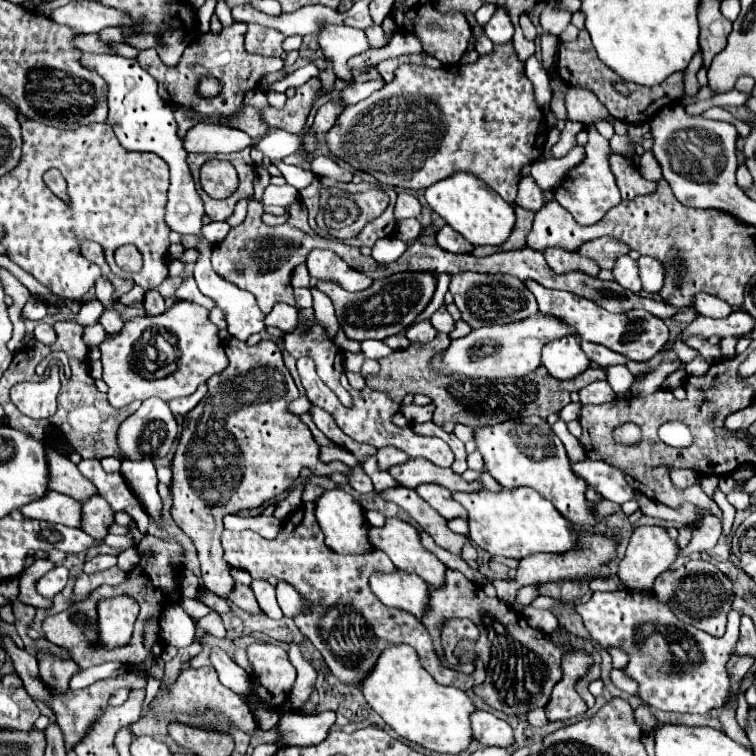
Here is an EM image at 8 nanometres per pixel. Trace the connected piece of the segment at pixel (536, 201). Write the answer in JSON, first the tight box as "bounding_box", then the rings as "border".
{"bounding_box":[515,177,543,211],"border":[[[523,177],[519,183],[519,193],[515,197],[515,205],[529,209],[529,211],[537,211],[543,207],[543,191],[535,185],[533,177]]]}

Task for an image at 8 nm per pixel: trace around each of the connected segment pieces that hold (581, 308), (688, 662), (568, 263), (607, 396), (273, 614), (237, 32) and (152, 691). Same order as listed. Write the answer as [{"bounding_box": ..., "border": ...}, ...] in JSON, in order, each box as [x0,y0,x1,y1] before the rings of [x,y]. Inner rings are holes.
[{"bounding_box":[525,281,669,363],"border":[[[527,281],[525,285],[535,295],[541,313],[551,313],[555,317],[561,317],[565,323],[573,325],[579,331],[581,339],[605,345],[607,349],[625,355],[629,361],[637,361],[637,363],[649,361],[669,341],[667,325],[661,319],[657,319],[655,315],[647,313],[647,311],[629,311],[629,313],[615,315],[615,313],[609,313],[609,311],[601,309],[597,303],[593,303],[589,299],[583,299],[583,297],[577,297],[569,291],[545,289],[545,287],[541,287],[539,283],[533,283],[533,281]]]},{"bounding_box":[575,591,739,715],"border":[[[597,591],[575,609],[581,613],[587,631],[597,643],[605,649],[621,647],[627,651],[629,665],[625,673],[639,683],[639,699],[645,705],[661,711],[703,715],[711,709],[721,709],[727,703],[731,681],[725,663],[739,637],[739,611],[729,611],[729,623],[723,637],[711,637],[705,631],[695,631],[679,621],[669,605],[653,597],[653,591]]]},{"bounding_box":[543,247,599,277],"border":[[[549,247],[549,249],[543,251],[543,255],[545,255],[545,259],[549,259],[549,267],[551,267],[557,275],[571,273],[571,271],[581,271],[581,273],[587,273],[587,275],[597,277],[597,273],[599,273],[599,265],[597,265],[593,259],[579,257],[579,255],[575,255],[575,253],[565,251],[565,249]]]},{"bounding_box":[579,381,615,405],"border":[[[595,381],[595,383],[591,383],[591,385],[587,385],[579,391],[583,405],[587,405],[587,403],[597,403],[597,405],[607,403],[607,401],[613,401],[613,395],[615,393],[611,391],[607,381]]]},{"bounding_box":[251,581,283,619],"border":[[[253,581],[251,583],[251,589],[259,601],[259,607],[261,611],[271,619],[281,619],[283,613],[275,601],[275,587],[267,581]]]},{"bounding_box":[141,23,284,117],"border":[[[233,23],[231,27],[223,27],[221,33],[217,33],[217,35],[209,31],[185,49],[179,65],[175,65],[175,67],[163,65],[155,49],[141,51],[141,57],[151,57],[151,75],[155,77],[155,81],[159,85],[161,99],[167,105],[171,105],[171,103],[173,105],[187,105],[187,107],[193,107],[193,109],[199,109],[199,105],[201,105],[201,113],[205,111],[205,113],[209,113],[209,117],[213,117],[213,115],[223,115],[223,117],[233,115],[243,105],[243,95],[251,89],[257,89],[263,75],[275,73],[284,66],[284,61],[280,57],[261,57],[261,55],[247,53],[245,47],[243,47],[245,33],[247,33],[245,23]],[[207,73],[213,73],[223,83],[223,91],[221,91],[219,97],[203,101],[203,99],[197,97],[195,89],[197,89],[199,75],[207,75]]]},{"bounding_box":[141,675,161,717],"border":[[[147,675],[147,695],[145,695],[145,701],[143,701],[143,707],[141,707],[141,717],[145,717],[145,709],[149,707],[149,703],[153,701],[153,697],[157,695],[157,691],[159,691],[159,687],[161,687],[161,683],[155,679],[155,677],[151,677],[151,675]]]}]

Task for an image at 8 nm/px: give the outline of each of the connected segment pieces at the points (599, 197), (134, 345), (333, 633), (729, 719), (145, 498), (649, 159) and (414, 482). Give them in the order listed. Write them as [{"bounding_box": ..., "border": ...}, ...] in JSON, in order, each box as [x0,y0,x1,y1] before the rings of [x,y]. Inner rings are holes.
[{"bounding_box":[545,125,623,225],"border":[[[589,125],[587,131],[589,131],[589,143],[585,145],[585,161],[581,161],[577,169],[571,169],[555,189],[549,189],[545,193],[545,203],[557,201],[561,207],[565,207],[575,217],[579,225],[593,225],[601,221],[601,217],[605,217],[605,213],[611,207],[623,201],[615,185],[615,177],[609,169],[609,157],[607,157],[609,141],[605,141],[605,137],[601,137],[593,125]]]},{"bounding_box":[99,301,227,409],"border":[[[179,301],[157,317],[133,317],[125,321],[123,329],[115,335],[107,335],[99,349],[103,353],[103,381],[109,385],[107,395],[109,403],[115,409],[121,409],[137,399],[145,401],[147,397],[161,397],[163,401],[171,401],[175,397],[191,395],[211,375],[217,375],[227,367],[227,357],[219,339],[219,329],[209,321],[209,309],[191,301]],[[151,327],[163,327],[177,337],[177,369],[169,375],[159,375],[159,361],[155,363],[145,357],[141,335]]]},{"bounding_box":[223,503,485,691],"border":[[[303,503],[285,523],[277,539],[267,541],[255,531],[223,531],[223,549],[225,561],[235,567],[249,571],[253,579],[281,579],[293,585],[305,597],[309,605],[307,613],[299,613],[293,621],[297,629],[319,649],[331,673],[349,687],[361,687],[365,673],[373,669],[381,651],[389,645],[411,645],[421,655],[423,667],[435,677],[441,685],[453,685],[463,691],[479,685],[485,679],[485,671],[477,669],[473,675],[459,673],[449,665],[443,665],[437,655],[433,641],[419,619],[413,615],[381,605],[373,591],[369,589],[369,577],[373,571],[393,573],[397,569],[389,557],[375,549],[367,555],[339,555],[333,553],[325,541],[321,527],[315,519],[315,503]]]},{"bounding_box":[719,705,751,749],"border":[[[725,705],[725,707],[727,707],[727,711],[721,711],[721,713],[719,713],[719,721],[721,721],[723,733],[729,735],[733,741],[737,741],[737,743],[741,743],[741,745],[745,745],[745,747],[751,749],[751,743],[749,739],[747,739],[745,731],[739,727],[739,723],[737,723],[737,719],[735,719],[735,711],[731,711],[729,705]]]},{"bounding_box":[121,459,161,523],"border":[[[151,459],[143,461],[123,461],[121,475],[133,489],[133,493],[141,499],[147,513],[159,523],[159,511],[161,511],[161,497],[157,493],[157,475],[155,465]]]},{"bounding_box":[639,151,661,181],"border":[[[645,151],[641,155],[639,171],[641,171],[641,175],[645,175],[647,181],[659,181],[661,179],[661,167],[659,167],[659,163],[655,161],[655,157],[649,151]]]},{"bounding_box":[389,457,483,491],"border":[[[411,457],[407,459],[403,465],[395,465],[389,469],[391,477],[397,479],[403,487],[409,487],[409,489],[415,489],[417,485],[423,485],[423,483],[435,483],[435,485],[441,485],[449,491],[479,491],[483,485],[479,481],[473,481],[473,483],[467,483],[461,475],[453,473],[451,469],[443,469],[443,467],[437,467],[429,461],[423,461],[421,457]]]}]

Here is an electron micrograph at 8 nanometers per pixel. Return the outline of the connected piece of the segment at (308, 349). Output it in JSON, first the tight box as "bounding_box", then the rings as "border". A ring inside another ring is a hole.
{"bounding_box":[285,325,351,407],"border":[[[313,325],[309,329],[309,333],[305,333],[301,327],[297,327],[297,331],[293,333],[287,333],[285,335],[285,345],[287,345],[287,351],[299,359],[303,355],[309,355],[315,365],[317,365],[317,371],[319,371],[319,377],[321,381],[325,381],[325,385],[329,389],[335,391],[335,395],[339,397],[339,401],[345,405],[345,407],[351,407],[351,395],[341,387],[339,383],[339,375],[341,375],[341,361],[339,359],[339,349],[335,347],[335,343],[325,335],[323,327],[321,325]]]}

